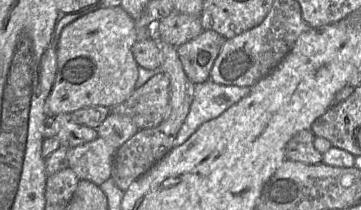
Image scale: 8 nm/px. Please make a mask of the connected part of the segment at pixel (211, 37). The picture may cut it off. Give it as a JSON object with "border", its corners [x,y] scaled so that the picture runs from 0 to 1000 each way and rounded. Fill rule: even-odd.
{"border":[[[562,143],[546,176],[490,224],[493,271],[521,371],[540,400],[582,376],[582,338],[623,181],[590,143]]]}

